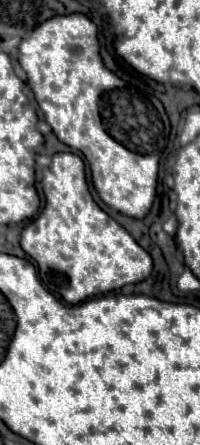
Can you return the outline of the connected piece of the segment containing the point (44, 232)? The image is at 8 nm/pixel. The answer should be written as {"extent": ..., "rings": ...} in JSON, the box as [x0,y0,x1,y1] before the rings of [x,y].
{"extent":[20,152,152,304],"rings":[[[58,152],[52,158],[52,164],[44,168],[44,196],[46,204],[42,214],[32,220],[20,236],[22,250],[38,262],[38,272],[48,290],[62,296],[68,304],[78,304],[86,298],[100,296],[112,290],[118,290],[126,284],[142,282],[152,272],[150,254],[116,222],[112,220],[92,198],[86,182],[84,162],[74,152]]]}

